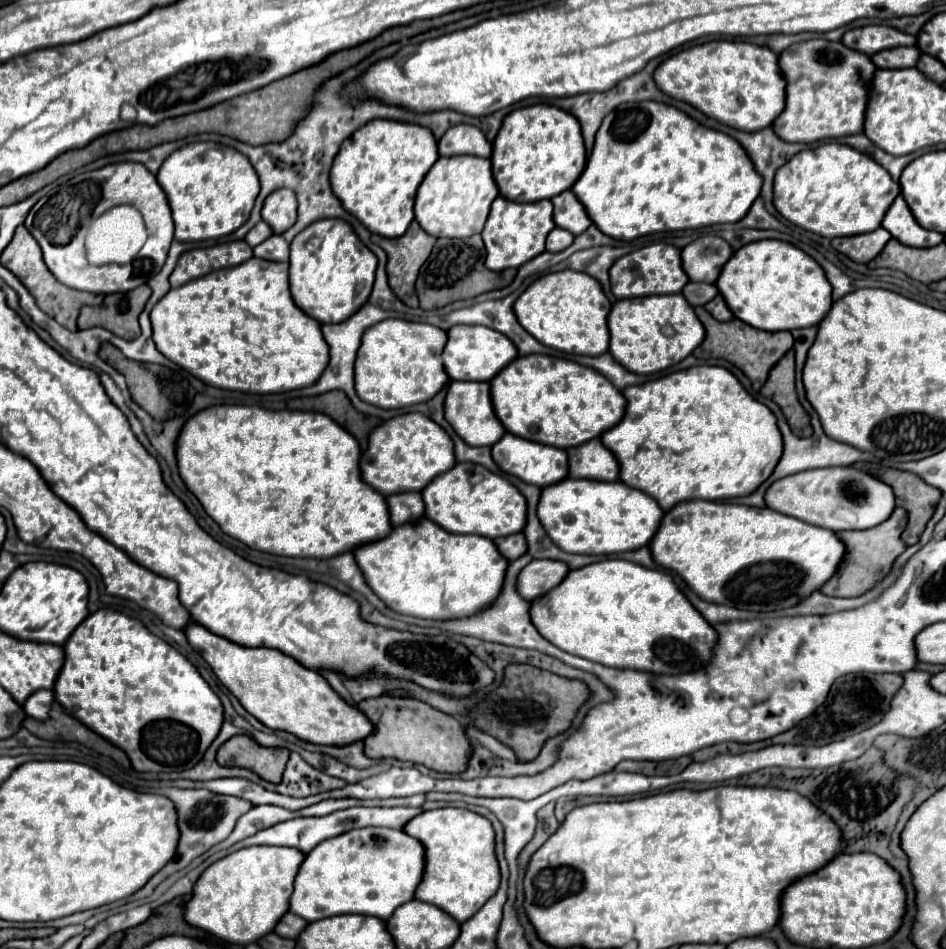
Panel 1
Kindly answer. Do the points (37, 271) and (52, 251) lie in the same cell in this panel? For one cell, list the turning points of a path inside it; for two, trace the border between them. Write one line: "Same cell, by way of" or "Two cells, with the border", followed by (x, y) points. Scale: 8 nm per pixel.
Two cells, with the border (24, 225), (31, 233), (31, 236), (39, 243), (47, 268), (49, 268), (53, 276), (61, 284), (78, 291), (104, 295)

